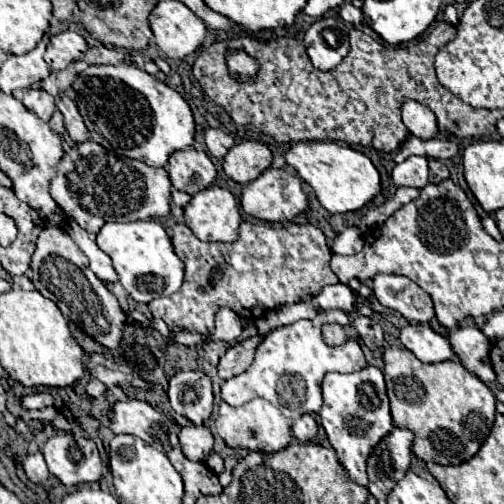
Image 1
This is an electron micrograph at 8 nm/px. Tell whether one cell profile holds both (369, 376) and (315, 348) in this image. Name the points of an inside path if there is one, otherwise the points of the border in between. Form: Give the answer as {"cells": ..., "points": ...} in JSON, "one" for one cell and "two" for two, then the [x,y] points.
{"cells":"two","points":[[318,413],[322,406],[321,384],[323,378],[329,372],[353,373],[368,366]]}

